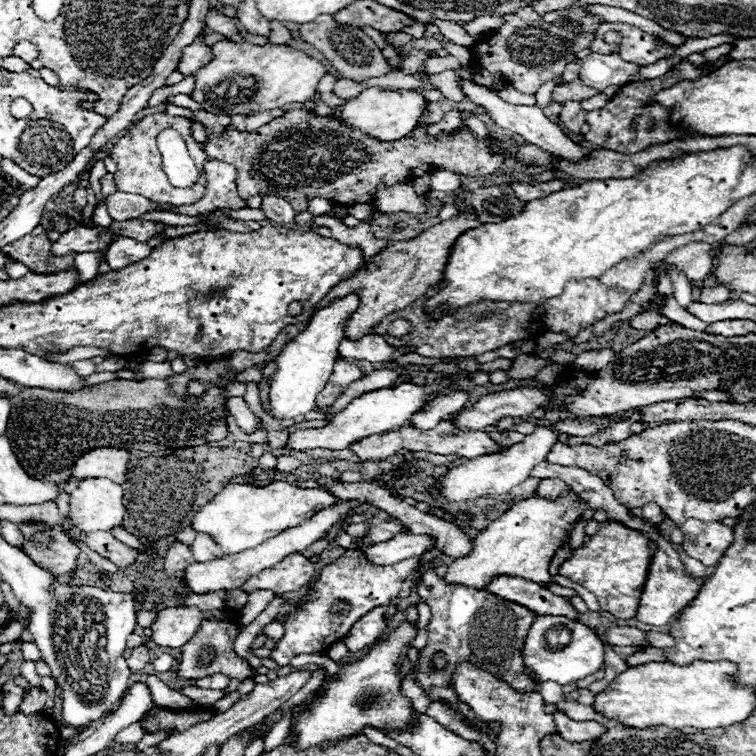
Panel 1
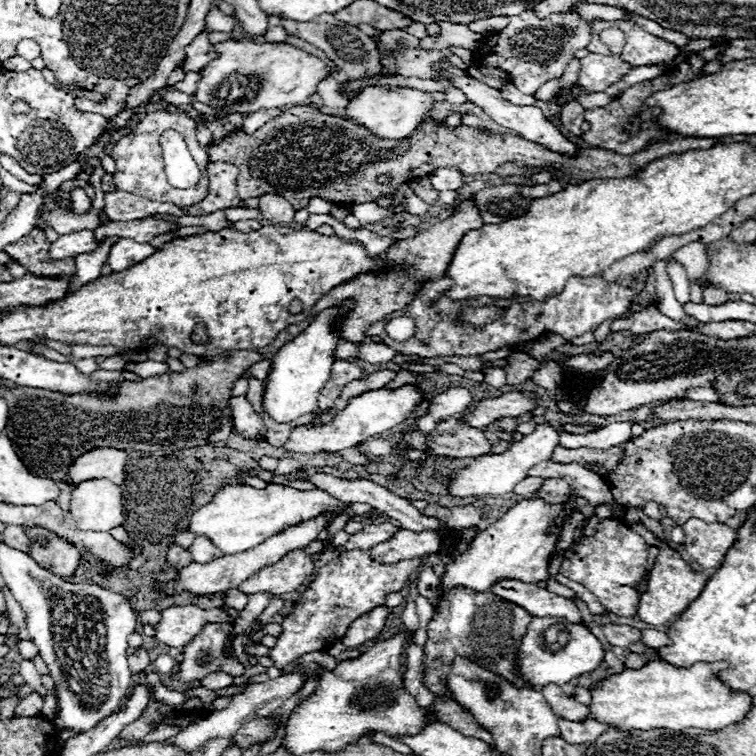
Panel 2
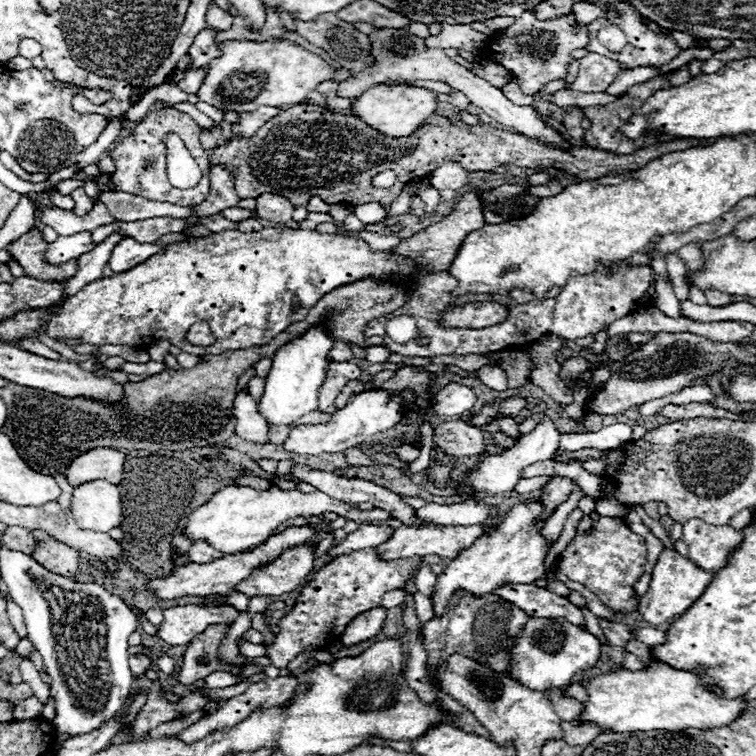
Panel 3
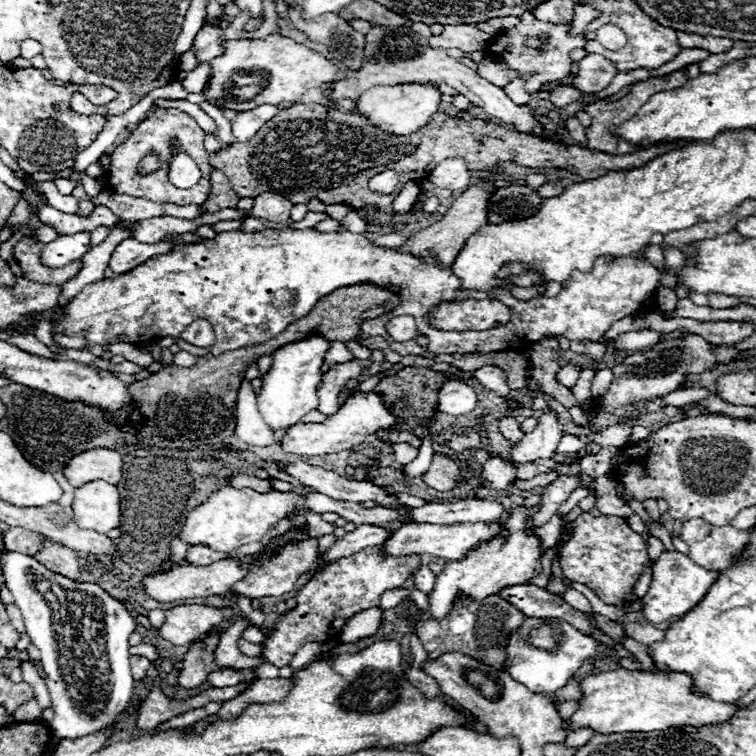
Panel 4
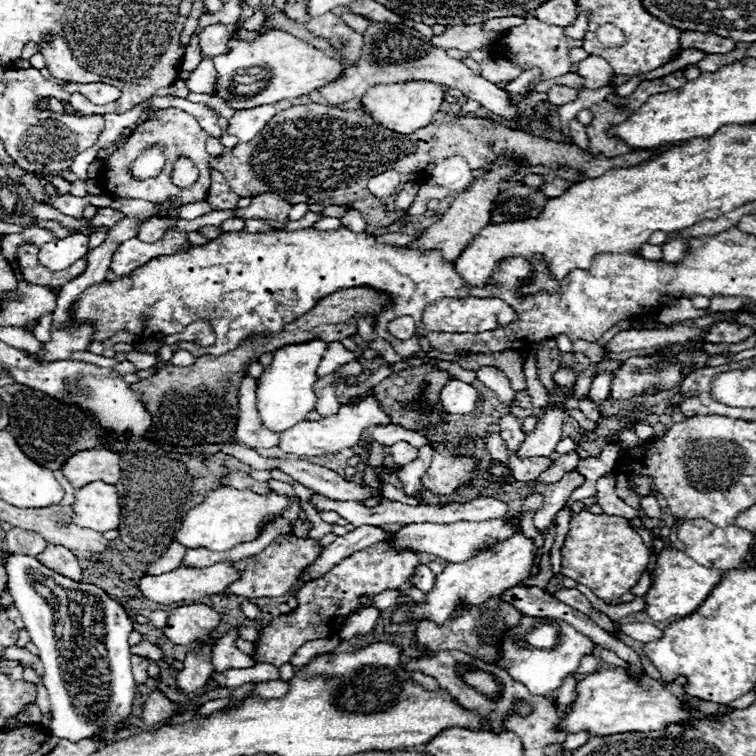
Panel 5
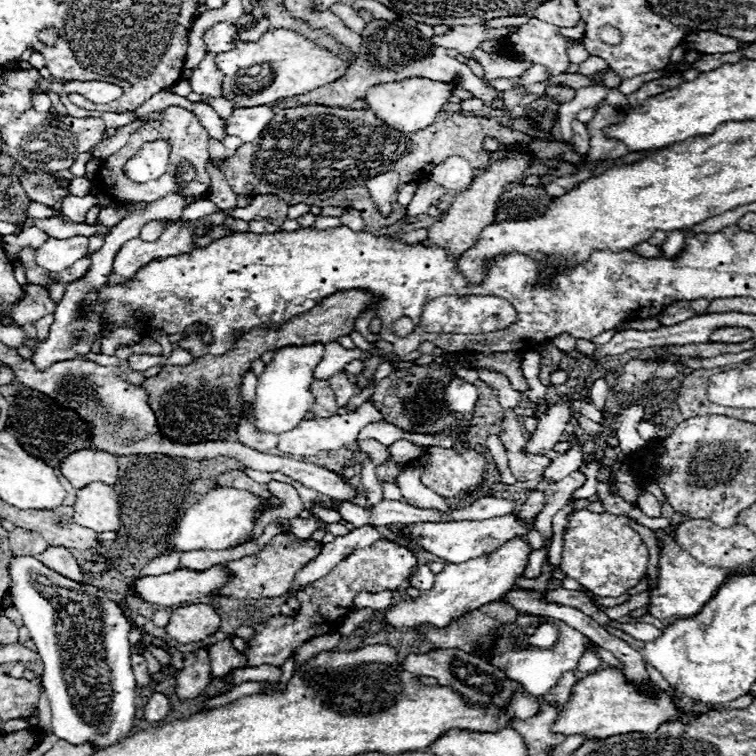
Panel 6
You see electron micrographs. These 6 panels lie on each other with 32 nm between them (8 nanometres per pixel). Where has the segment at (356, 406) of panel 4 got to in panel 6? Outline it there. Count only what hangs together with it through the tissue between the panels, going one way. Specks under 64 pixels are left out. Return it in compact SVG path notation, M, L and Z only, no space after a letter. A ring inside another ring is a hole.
M366 400L358 410L350 412L348 408L340 408L336 416L330 418L316 418L316 420L302 420L296 428L280 434L278 448L286 454L298 454L298 456L316 456L318 452L332 452L338 448L348 448L358 440L358 434L364 426L374 422L386 422L386 418L376 410L372 400Z

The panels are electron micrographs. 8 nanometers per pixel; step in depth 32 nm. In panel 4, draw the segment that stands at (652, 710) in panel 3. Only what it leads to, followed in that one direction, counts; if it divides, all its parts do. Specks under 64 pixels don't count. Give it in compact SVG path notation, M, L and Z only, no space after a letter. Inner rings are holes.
M654 666L654 672L630 672L626 668L616 668L612 672L600 672L588 676L580 682L584 698L580 700L578 712L572 716L570 724L574 728L590 726L600 734L616 732L652 732L668 728L686 728L686 726L712 726L728 722L740 708L734 702L716 702L708 696L692 692L694 680L690 674L660 670Z

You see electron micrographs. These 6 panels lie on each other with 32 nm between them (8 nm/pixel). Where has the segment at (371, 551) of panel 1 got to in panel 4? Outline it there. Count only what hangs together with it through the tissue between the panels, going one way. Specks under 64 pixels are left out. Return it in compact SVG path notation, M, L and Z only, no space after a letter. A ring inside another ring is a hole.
M478 522L478 524L402 524L394 534L384 542L382 550L386 556L412 556L412 554L432 554L446 560L460 560L472 546L480 540L490 540L500 532L500 522Z

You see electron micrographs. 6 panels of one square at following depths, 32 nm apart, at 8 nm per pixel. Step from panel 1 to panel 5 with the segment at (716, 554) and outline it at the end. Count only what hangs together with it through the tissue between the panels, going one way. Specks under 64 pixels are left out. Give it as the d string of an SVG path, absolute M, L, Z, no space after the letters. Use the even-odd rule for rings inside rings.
M702 518L686 520L678 528L678 540L682 540L686 544L686 554L706 568L730 570L730 568L738 568L740 564L744 564L752 558L752 554L750 554L750 546L754 544L752 532L742 530L738 526L718 528L718 526L710 524L708 520L702 520Z

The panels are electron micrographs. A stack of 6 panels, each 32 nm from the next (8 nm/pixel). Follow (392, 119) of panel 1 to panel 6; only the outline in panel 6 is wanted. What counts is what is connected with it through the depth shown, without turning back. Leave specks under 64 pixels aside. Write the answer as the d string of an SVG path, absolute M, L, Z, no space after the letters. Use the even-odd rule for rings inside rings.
M404 80L404 82L396 82L396 84L378 84L376 88L370 88L364 102L368 104L368 110L372 110L376 114L378 120L382 120L384 124L388 124L390 128L410 134L416 130L422 130L426 126L430 126L436 118L436 114L442 110L442 106L448 102L450 98L450 84L444 82L432 82L432 80Z

